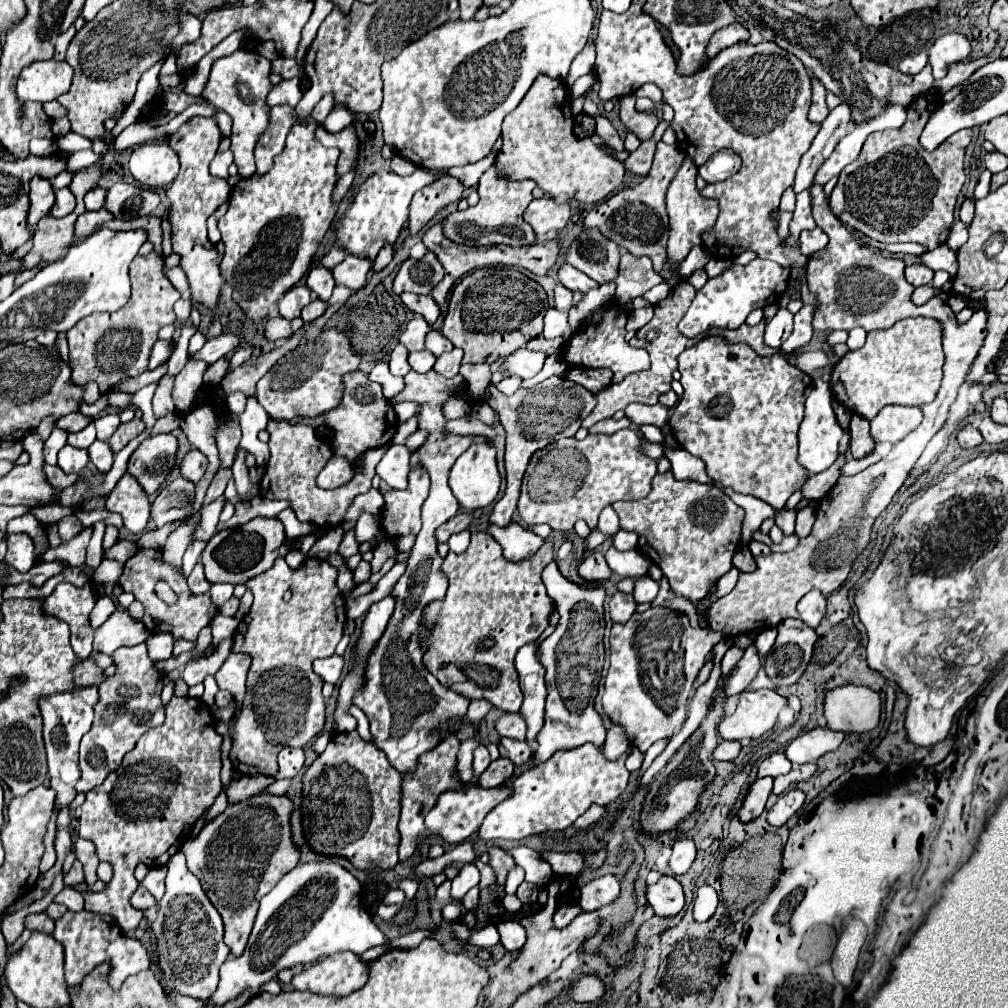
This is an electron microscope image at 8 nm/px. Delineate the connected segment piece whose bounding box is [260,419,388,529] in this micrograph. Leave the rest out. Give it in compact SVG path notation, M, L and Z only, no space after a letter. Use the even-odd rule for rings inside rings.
M268 421L268 433L270 433L270 461L264 467L264 477L260 479L260 495L272 497L272 499L288 499L292 501L292 509L300 521L318 525L322 529L338 527L344 521L346 509L350 507L352 499L360 493L366 493L370 485L370 477L374 477L374 467L386 453L388 445L382 445L378 449L370 449L364 453L364 473L356 473L354 479L338 489L320 489L316 485L316 477L320 469L328 463L332 457L332 447L322 443L314 429L310 425L302 423L288 423L288 421ZM267 472L267 473L266 473Z

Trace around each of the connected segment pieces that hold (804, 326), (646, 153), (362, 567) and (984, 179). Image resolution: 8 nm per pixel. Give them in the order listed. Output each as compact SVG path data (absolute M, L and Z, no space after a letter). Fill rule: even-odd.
M804 305L796 315L794 315L794 331L792 335L784 341L780 347L780 353L794 353L796 349L802 349L810 339L812 339L812 317L814 317L814 307Z
M660 121L660 125L656 127L654 135L648 141L640 143L640 147L628 155L628 159L624 161L626 169L630 169L638 177L644 177L650 171L650 165L652 165L652 159L654 159L654 151L656 151L656 143L660 141L666 125L668 125L666 121Z
M360 561L358 563L358 567L352 571L354 573L354 583L356 585L360 585L360 583L364 583L364 581L368 581L370 579L370 563L366 563L366 561Z
M982 169L980 173L980 179L978 179L978 185L976 185L976 191L974 191L974 197L976 199L982 199L988 195L988 189L990 189L990 177L992 173L988 169Z

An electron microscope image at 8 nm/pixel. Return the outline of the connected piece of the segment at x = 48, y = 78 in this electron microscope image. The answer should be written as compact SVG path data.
M34 61L22 69L16 95L20 101L54 101L72 85L72 67L66 61Z

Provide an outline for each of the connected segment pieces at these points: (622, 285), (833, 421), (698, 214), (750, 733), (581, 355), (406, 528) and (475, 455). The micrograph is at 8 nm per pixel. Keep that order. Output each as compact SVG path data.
M624 253L620 257L620 271L616 277L616 299L620 303L642 297L648 289L662 283L664 279L654 273L652 261L648 257L634 257L632 253Z
M816 375L814 377L814 389L806 399L806 415L804 415L804 421L802 421L800 431L798 431L798 439L800 439L798 463L802 467L806 467L806 471L810 475L816 475L816 473L828 469L836 461L836 457L840 453L840 439L842 439L844 431L838 425L838 419L836 419L836 415L832 411L830 401L832 401L832 393L828 389L828 383L824 383L820 379L820 375Z
M684 157L680 169L670 181L668 195L666 195L666 207L670 215L670 239L668 239L668 267L682 261L688 251L694 245L702 243L702 235L714 227L714 221L718 219L718 201L710 201L708 197L702 197L702 193L696 187L696 175L698 167L694 165L692 157Z
M774 689L744 691L734 713L718 723L718 735L720 739L728 741L756 739L776 725L778 713L784 707L786 699L780 697Z
M612 305L606 309L604 317L600 323L592 325L592 323L586 323L586 327L580 331L574 333L574 337L566 343L566 363L568 365L576 365L576 367L608 367L614 371L614 383L620 383L626 375L634 373L634 371L642 371L642 369L648 369L650 367L650 359L648 359L648 353L646 351L634 351L634 347L630 347L624 339L626 335L626 319L628 315L626 313L618 313L618 307Z
M418 463L408 473L408 487L404 491L388 489L384 493L384 509L380 527L386 539L402 535L418 535L420 531L420 509L428 497L428 471Z
M490 441L474 443L458 457L458 461L450 469L450 489L458 499L458 505L466 513L472 513L474 509L482 509L496 499L500 489L500 475L496 467L496 449Z

